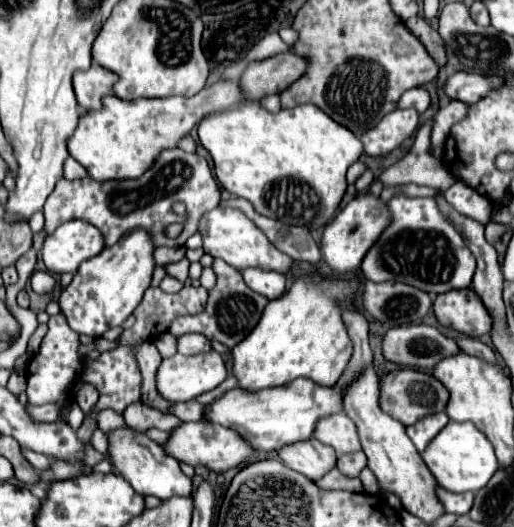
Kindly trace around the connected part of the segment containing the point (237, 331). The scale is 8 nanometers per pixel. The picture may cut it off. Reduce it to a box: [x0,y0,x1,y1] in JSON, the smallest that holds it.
[169,259,269,349]

